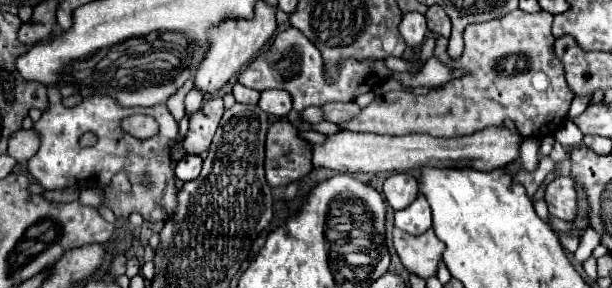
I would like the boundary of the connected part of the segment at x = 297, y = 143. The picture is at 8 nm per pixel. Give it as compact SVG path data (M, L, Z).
M276 121L266 139L266 181L272 189L284 187L312 171L312 143L300 137L290 121Z

